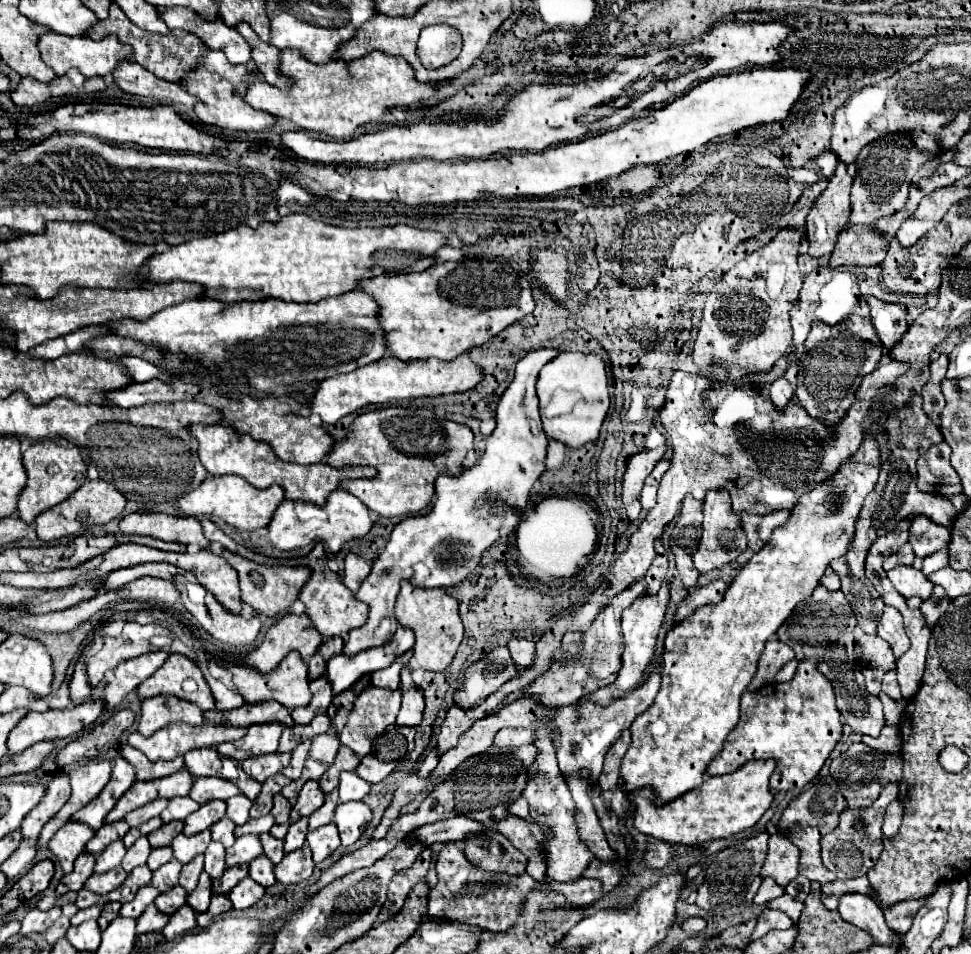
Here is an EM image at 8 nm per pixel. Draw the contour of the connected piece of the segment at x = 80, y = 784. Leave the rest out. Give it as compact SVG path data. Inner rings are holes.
M108 760L78 764L70 772L72 796L66 802L66 806L42 828L38 844L46 846L48 840L54 836L54 832L58 828L62 828L74 816L74 812L78 812L80 808L84 808L90 800L94 800L102 792L102 788L108 784L110 776L112 776L112 762L108 762Z

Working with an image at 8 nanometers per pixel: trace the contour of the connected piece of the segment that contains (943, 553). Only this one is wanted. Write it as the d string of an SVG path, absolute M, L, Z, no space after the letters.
M938 550L936 554L930 554L926 560L924 560L924 566L922 566L922 572L928 576L930 572L938 570L938 568L944 568L948 564L948 550Z

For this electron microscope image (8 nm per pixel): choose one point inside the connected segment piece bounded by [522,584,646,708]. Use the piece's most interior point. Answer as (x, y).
(586, 661)

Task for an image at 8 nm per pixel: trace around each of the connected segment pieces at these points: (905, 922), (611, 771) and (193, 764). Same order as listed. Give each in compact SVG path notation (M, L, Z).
M926 898L906 900L906 902L898 902L890 908L884 908L884 918L886 918L888 926L892 926L892 930L896 930L896 934L906 934L912 926L912 920L914 920L918 908L924 902L926 902Z
M622 732L622 736L614 742L614 746L610 748L610 752L606 754L606 760L604 760L604 770L598 778L598 784L600 784L600 790L614 790L618 786L618 780L620 780L620 762L626 754L630 746L630 732Z
M196 748L190 750L186 756L186 770L190 770L192 776L220 776L222 768L222 756L216 748Z

